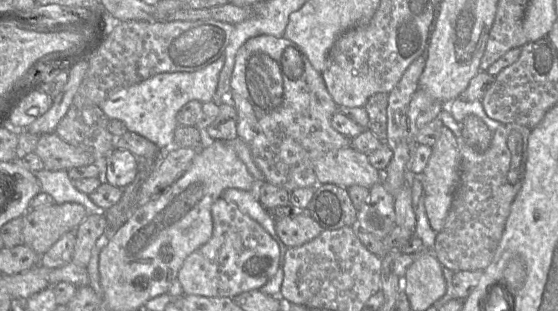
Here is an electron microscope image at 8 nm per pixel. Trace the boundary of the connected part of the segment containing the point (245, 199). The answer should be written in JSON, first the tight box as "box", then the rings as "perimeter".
{"box":[221,188,281,248],"perimeter":[[[230,188],[222,192],[221,198],[227,202],[235,203],[244,214],[258,222],[278,243],[280,248],[278,241],[281,239],[276,232],[275,220],[261,205],[255,192]]]}

